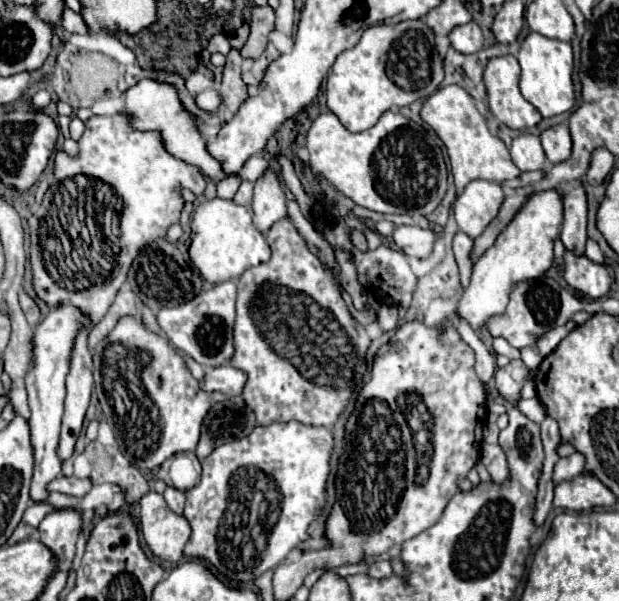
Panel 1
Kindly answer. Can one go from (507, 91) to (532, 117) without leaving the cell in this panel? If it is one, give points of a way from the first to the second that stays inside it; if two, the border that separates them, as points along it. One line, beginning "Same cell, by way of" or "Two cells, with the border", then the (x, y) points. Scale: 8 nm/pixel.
Same cell, by way of (522, 104)

